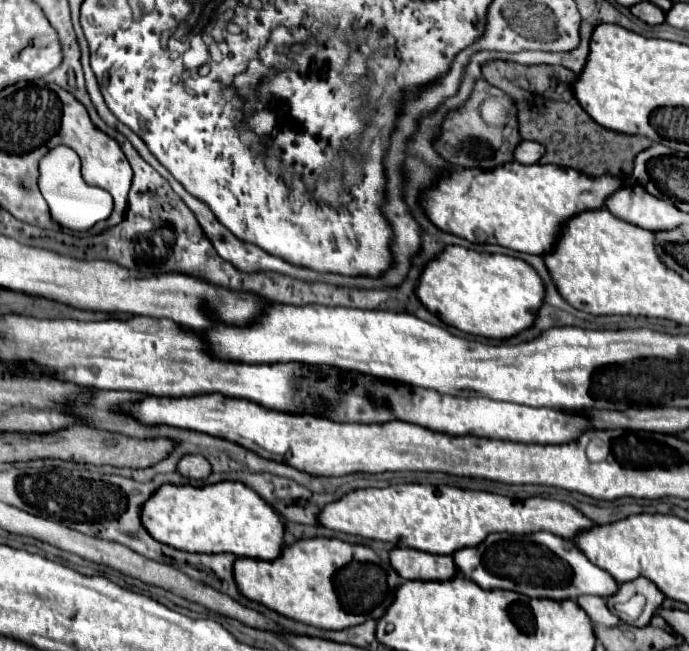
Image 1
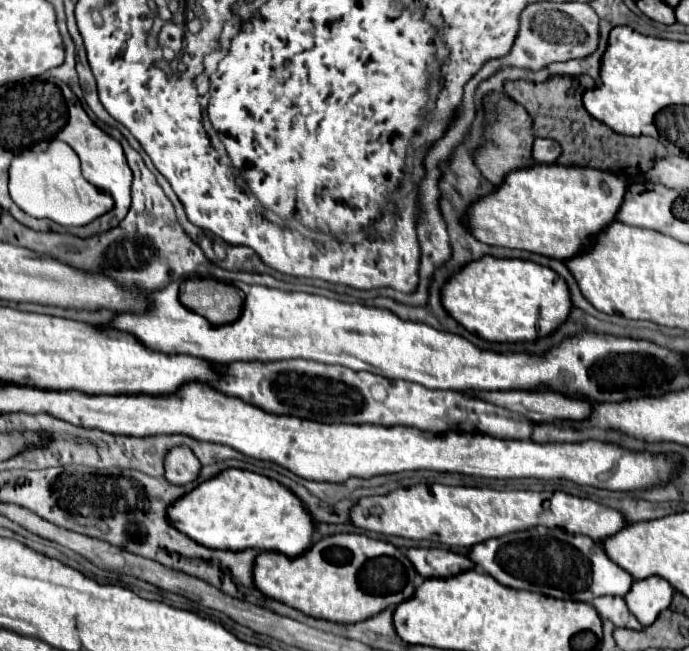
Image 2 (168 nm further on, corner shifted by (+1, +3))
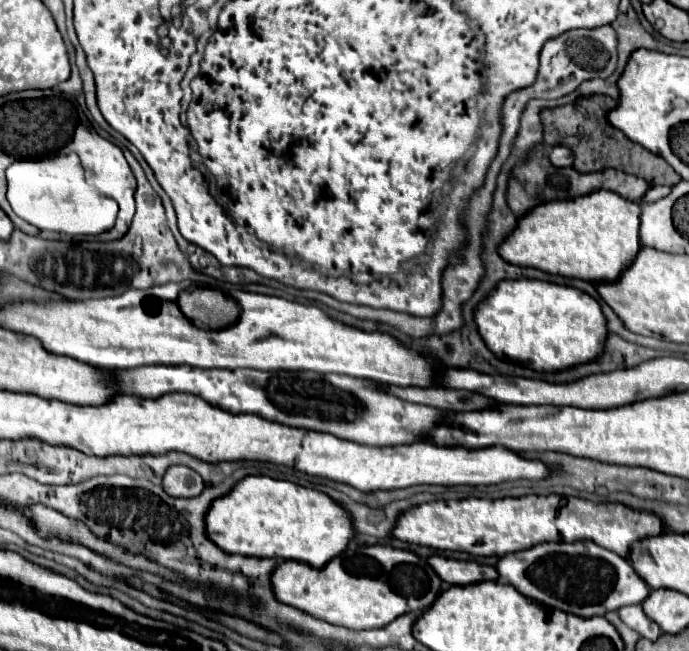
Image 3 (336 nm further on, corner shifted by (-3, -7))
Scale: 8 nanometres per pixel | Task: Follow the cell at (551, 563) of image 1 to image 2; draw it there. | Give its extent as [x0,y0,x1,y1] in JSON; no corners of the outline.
[468,526,634,604]

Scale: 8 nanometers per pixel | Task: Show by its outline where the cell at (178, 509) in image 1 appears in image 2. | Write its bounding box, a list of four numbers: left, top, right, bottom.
[168,468,316,556]

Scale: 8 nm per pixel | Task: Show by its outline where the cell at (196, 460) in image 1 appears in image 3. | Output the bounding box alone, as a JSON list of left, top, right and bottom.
[164,466,204,498]

